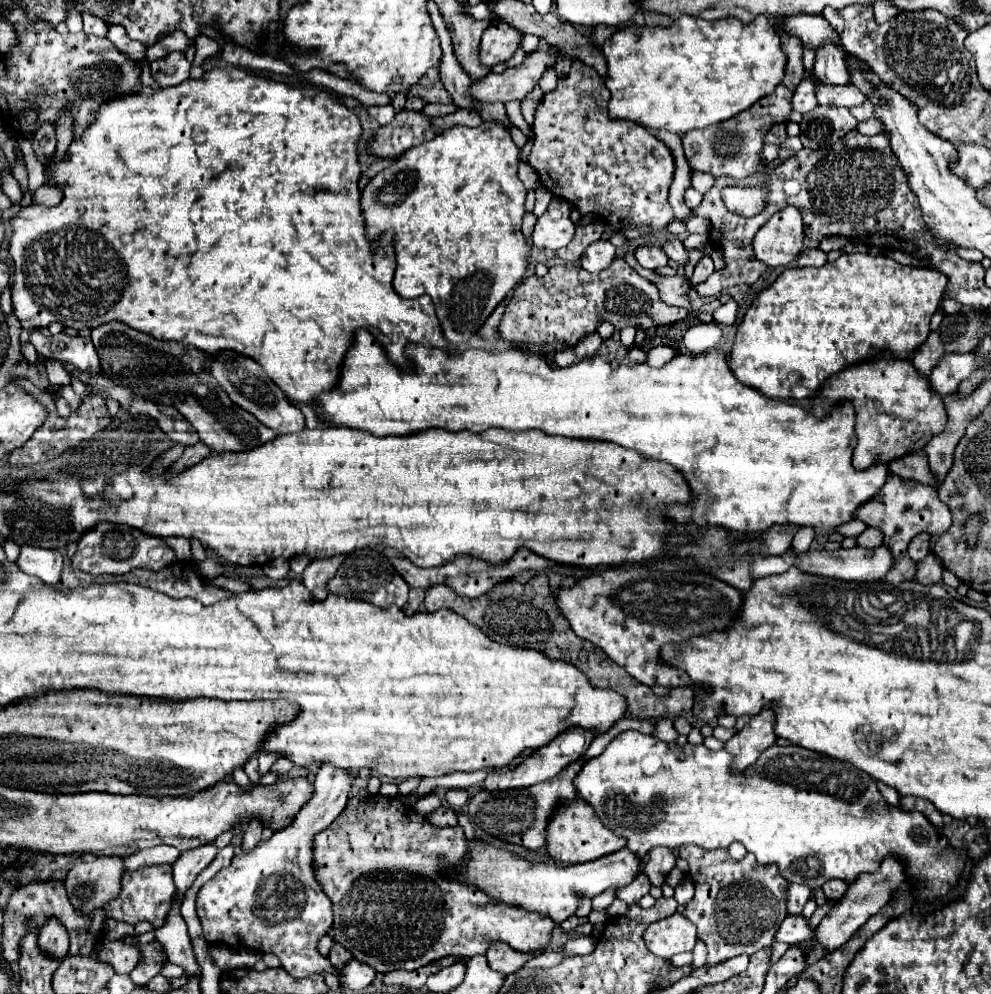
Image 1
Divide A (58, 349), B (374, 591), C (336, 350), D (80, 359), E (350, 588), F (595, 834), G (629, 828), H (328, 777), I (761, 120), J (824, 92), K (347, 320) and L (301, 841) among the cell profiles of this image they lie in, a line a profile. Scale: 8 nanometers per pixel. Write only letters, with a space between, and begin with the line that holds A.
A D
B E
C K
F
G
H L
I
J

